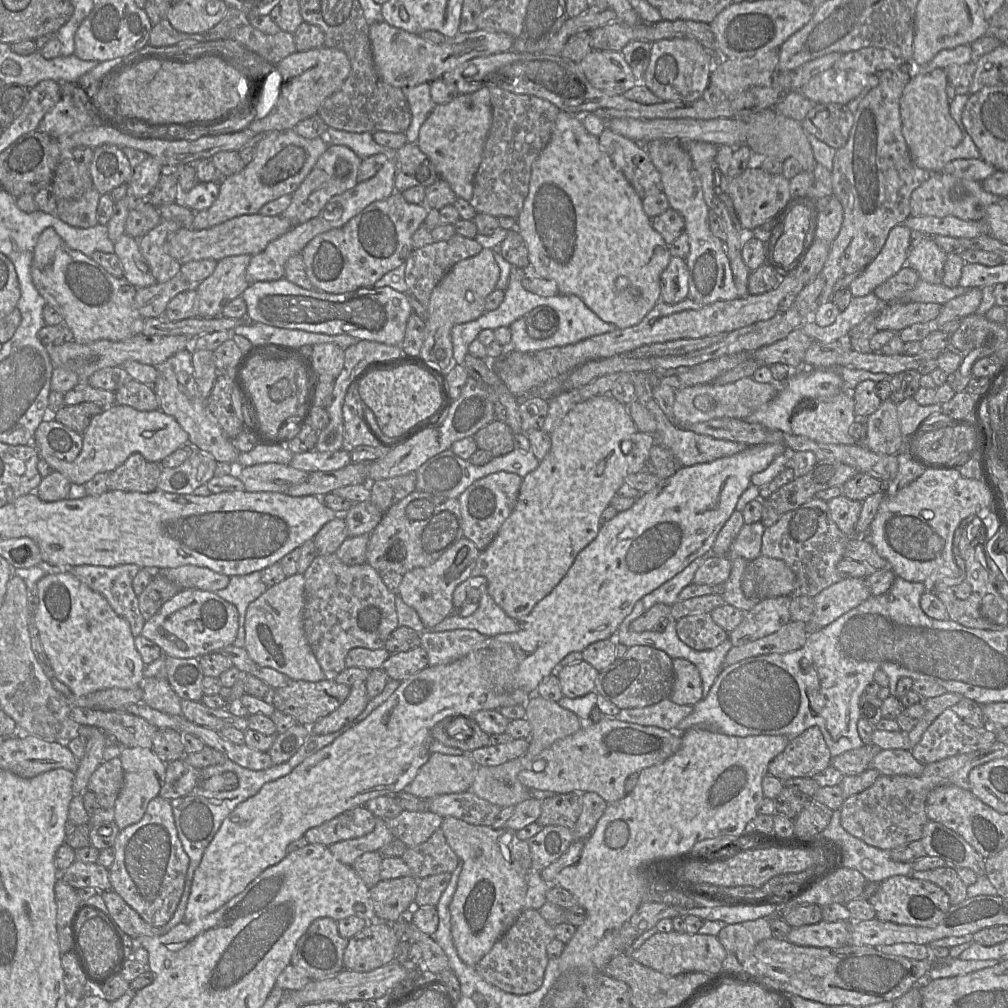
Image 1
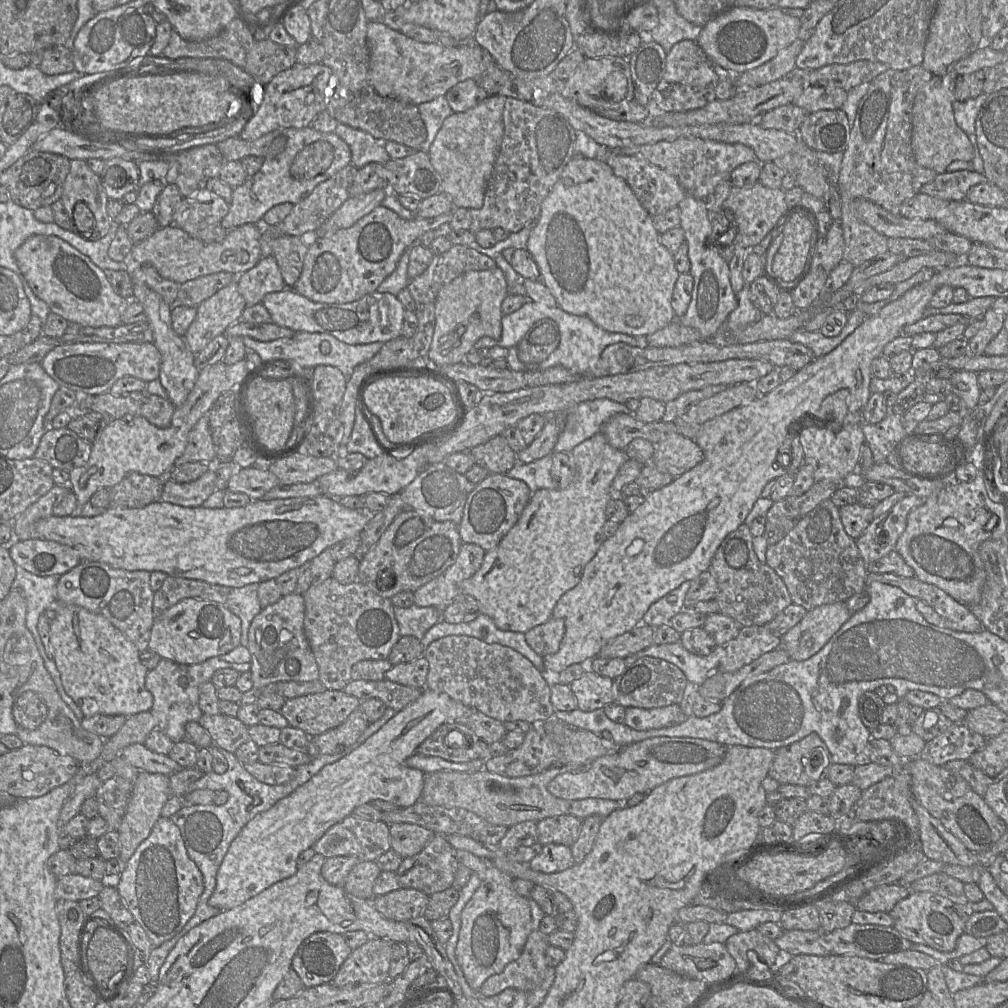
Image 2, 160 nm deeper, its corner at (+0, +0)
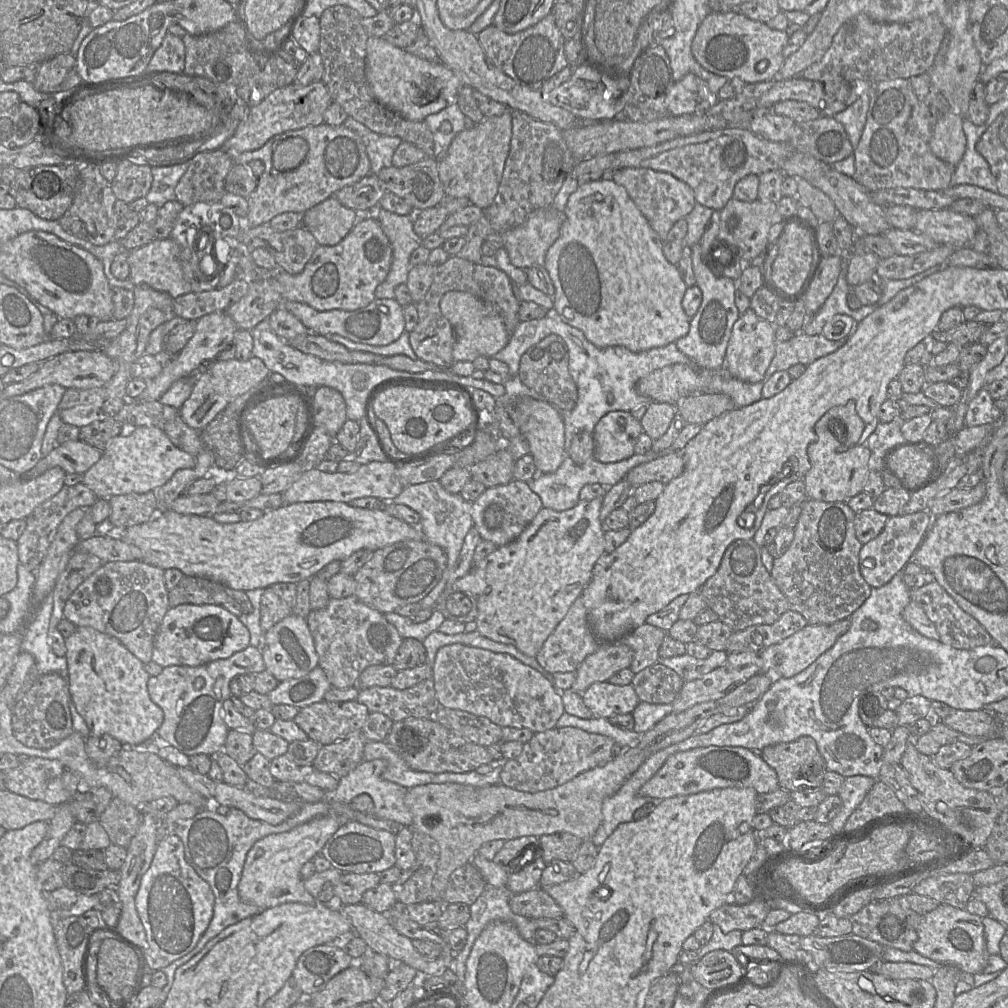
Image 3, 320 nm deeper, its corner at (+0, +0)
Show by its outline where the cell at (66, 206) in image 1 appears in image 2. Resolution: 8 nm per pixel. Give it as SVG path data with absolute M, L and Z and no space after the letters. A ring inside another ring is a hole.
M85 160L70 161L72 165L65 179L60 200L73 222L74 206L77 203L86 204L95 217L95 226L92 231L83 232L82 237L90 240L101 239L112 225L112 219L107 212L109 198L102 186L100 176L89 168Z

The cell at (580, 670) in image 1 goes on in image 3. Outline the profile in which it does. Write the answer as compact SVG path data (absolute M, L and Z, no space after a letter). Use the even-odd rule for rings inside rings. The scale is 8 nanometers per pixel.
M595 682L581 695L593 718L609 718L616 714L632 713L640 703L631 684Z

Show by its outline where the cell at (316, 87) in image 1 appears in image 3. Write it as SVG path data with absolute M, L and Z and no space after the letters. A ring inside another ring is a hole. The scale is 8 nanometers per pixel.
M323 81L307 86L290 84L274 90L258 105L249 109L234 134L225 142L222 149L232 154L261 148L270 138L289 130L307 126L317 126L323 122L324 112L332 102L328 88Z

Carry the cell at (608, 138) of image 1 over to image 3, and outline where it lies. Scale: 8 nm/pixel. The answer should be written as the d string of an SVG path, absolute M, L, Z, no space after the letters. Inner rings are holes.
M627 167L616 170L612 179L627 190L630 198L663 243L667 241L667 235L673 225L678 220L685 219L696 204L694 192L690 186L667 172L655 171L646 167Z

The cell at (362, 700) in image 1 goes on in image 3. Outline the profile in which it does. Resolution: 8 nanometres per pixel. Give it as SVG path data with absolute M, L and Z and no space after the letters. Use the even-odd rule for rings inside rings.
M358 731L332 744L322 745L313 766L321 772L343 777L363 761L366 742L363 732Z

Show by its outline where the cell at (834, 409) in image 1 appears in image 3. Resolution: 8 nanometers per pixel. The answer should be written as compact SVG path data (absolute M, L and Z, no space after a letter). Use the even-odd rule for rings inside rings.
M817 440L807 447L811 468L803 481L808 499L823 502L847 502L850 498L864 491L868 473L874 468L873 454L866 445L855 445L843 452L830 448L830 444Z

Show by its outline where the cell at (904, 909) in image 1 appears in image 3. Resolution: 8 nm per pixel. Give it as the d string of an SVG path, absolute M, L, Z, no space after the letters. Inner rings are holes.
M940 904L936 909L920 916L916 931L918 938L913 950L926 958L942 965L952 965L971 975L982 973L988 963L990 954L986 949L982 920L967 910Z

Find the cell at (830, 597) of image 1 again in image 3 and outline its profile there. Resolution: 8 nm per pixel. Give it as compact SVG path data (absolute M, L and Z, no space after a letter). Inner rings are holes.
M806 625L803 629L787 637L779 643L773 644L760 652L762 659L762 673L772 678L772 682L778 678L790 678L800 673L813 662L815 662L824 652L829 650L837 641L839 635L832 630L830 625Z

